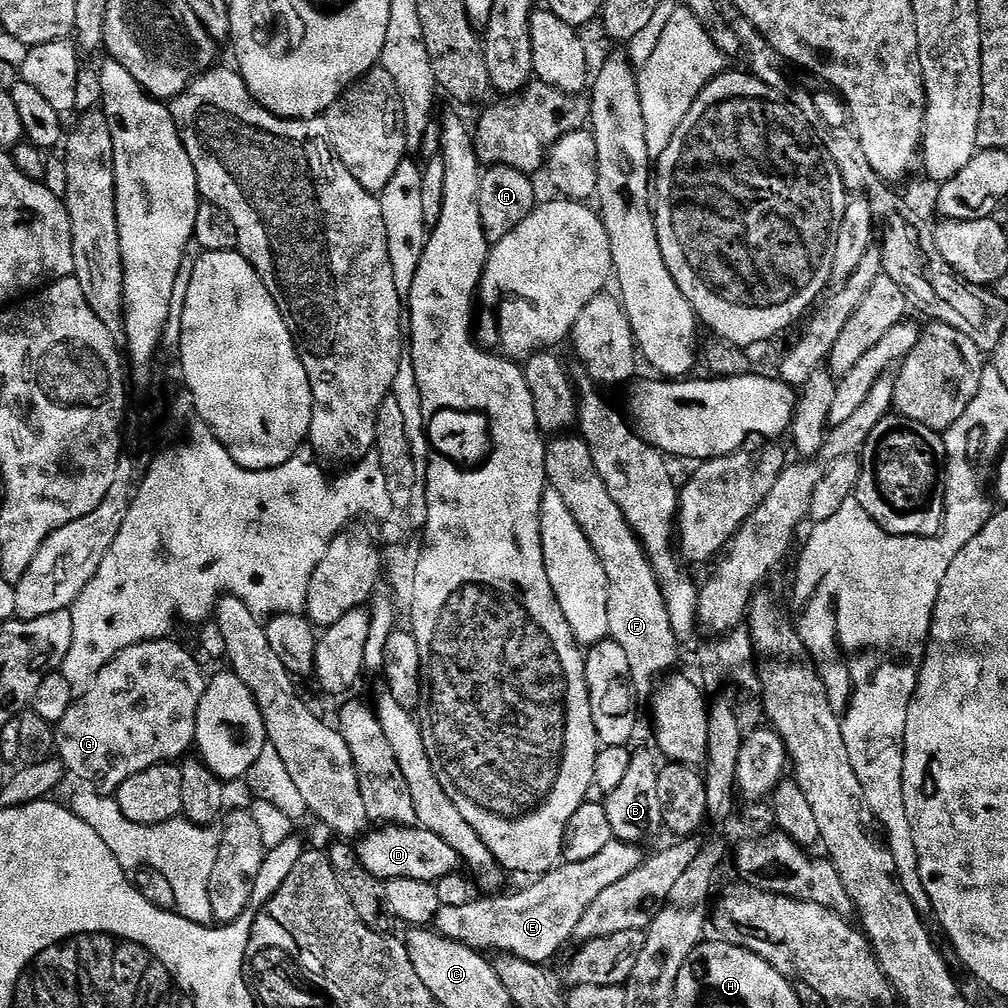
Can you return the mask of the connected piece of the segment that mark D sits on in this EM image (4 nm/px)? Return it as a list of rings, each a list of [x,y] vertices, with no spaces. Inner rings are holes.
[[[376,826],[359,837],[355,845],[358,858],[374,878],[385,882],[394,878],[414,878],[418,882],[435,884],[437,880],[446,878],[451,872],[460,872],[462,861],[458,850],[453,850],[445,840],[438,838],[438,834],[430,834],[430,830],[413,826],[410,828],[397,828],[395,826]]]

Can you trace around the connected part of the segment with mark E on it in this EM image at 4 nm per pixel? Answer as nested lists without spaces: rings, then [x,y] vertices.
[[[612,839],[607,846],[594,855],[594,858],[573,864],[561,863],[552,871],[545,872],[539,878],[528,882],[528,885],[521,892],[512,892],[509,896],[484,894],[466,902],[466,906],[441,908],[434,921],[435,931],[462,946],[474,948],[481,954],[491,953],[490,950],[493,948],[493,953],[496,954],[517,956],[518,958],[526,958],[526,962],[547,965],[548,960],[554,959],[559,954],[560,948],[566,947],[568,940],[573,939],[575,926],[581,921],[582,914],[593,905],[594,898],[597,898],[602,890],[613,886],[614,882],[619,882],[626,875],[638,870],[640,864],[646,859],[644,850],[639,844],[628,844],[625,841]]]

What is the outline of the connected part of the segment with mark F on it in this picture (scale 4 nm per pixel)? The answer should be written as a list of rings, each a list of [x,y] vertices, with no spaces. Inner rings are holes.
[[[556,434],[545,443],[547,487],[558,490],[566,510],[574,514],[574,522],[586,534],[596,557],[600,559],[602,570],[606,570],[608,583],[608,605],[610,614],[608,634],[611,640],[622,646],[626,659],[630,661],[630,678],[636,687],[637,697],[651,697],[658,681],[671,673],[680,656],[681,641],[676,639],[670,626],[670,614],[666,610],[666,598],[660,589],[652,564],[644,553],[644,546],[632,527],[626,522],[618,502],[610,498],[602,474],[590,458],[590,446],[579,434]]]

